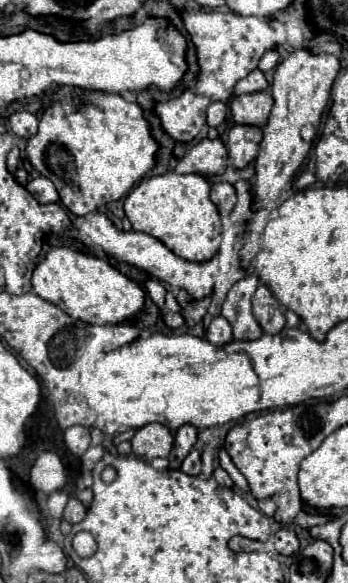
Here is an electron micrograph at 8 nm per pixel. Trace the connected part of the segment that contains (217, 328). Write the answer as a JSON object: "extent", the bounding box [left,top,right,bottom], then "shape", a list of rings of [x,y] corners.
{"extent":[206,315,232,345],"shape":[[[216,315],[212,319],[212,323],[206,329],[206,339],[214,345],[224,345],[232,339],[232,327],[228,325],[228,321],[222,315]]]}

